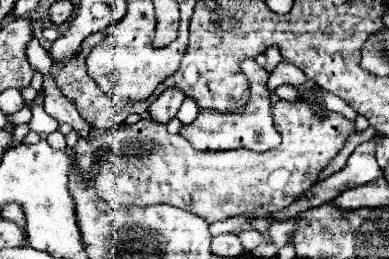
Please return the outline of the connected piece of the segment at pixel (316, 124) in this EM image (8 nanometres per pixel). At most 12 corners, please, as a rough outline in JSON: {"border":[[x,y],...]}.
{"border":[[275,103],[265,153],[197,151],[141,119],[73,147],[113,209],[277,213],[355,125]]}

